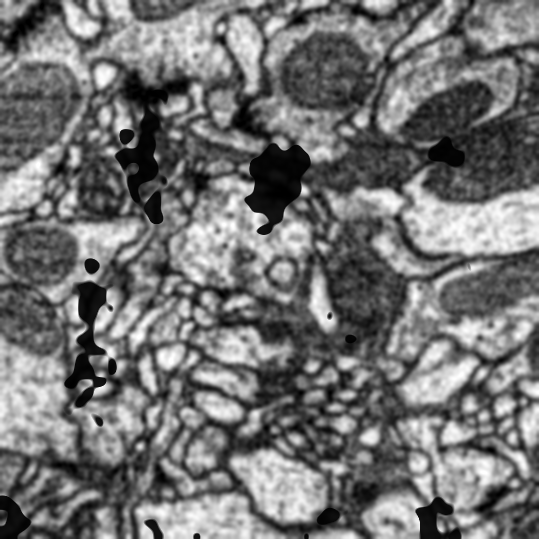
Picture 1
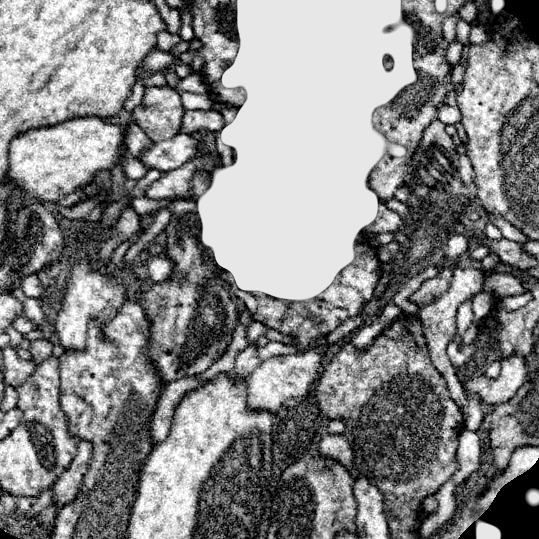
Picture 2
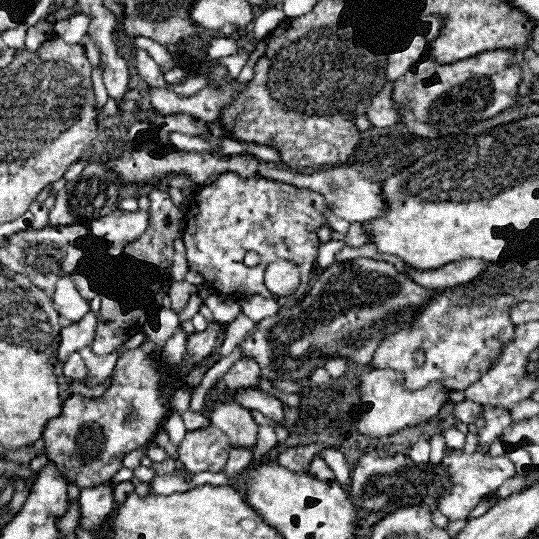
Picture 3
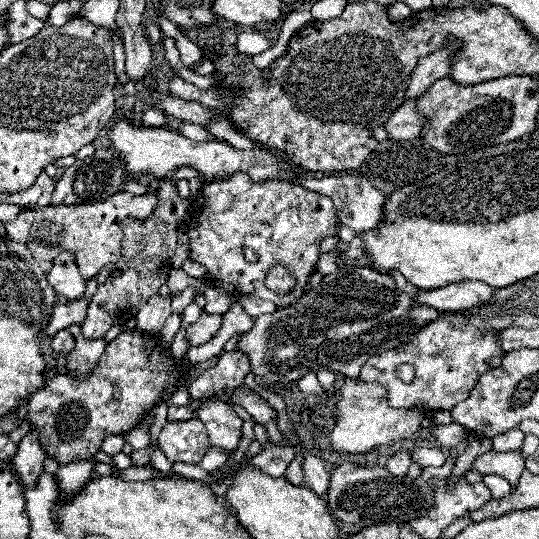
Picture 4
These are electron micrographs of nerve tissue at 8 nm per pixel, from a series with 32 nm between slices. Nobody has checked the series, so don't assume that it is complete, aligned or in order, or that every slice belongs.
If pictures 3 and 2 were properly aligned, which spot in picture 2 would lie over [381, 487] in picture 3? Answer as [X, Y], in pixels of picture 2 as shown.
[28, 234]

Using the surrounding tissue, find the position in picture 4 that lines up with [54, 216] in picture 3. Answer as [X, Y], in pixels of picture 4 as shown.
[61, 192]

